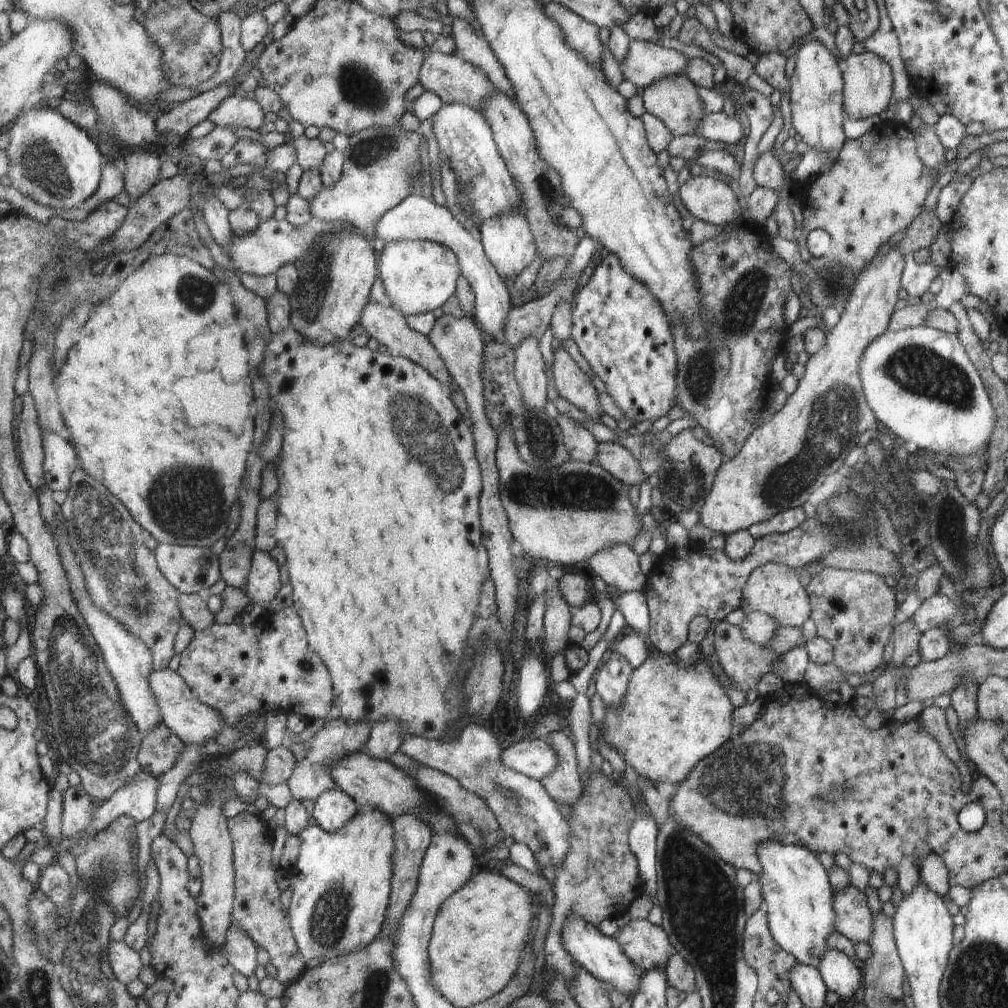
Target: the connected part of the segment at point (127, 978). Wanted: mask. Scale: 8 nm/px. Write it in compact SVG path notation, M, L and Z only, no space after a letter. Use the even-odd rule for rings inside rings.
M114 941L109 946L109 957L114 972L126 986L140 978L144 964L142 964L142 956L132 946L128 946L124 941Z

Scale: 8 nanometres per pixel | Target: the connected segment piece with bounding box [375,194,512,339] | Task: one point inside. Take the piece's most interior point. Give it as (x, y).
(417, 217)

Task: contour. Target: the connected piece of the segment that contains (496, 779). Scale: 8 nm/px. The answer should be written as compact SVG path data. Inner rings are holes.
M480 722L466 724L455 740L435 741L410 735L405 737L400 746L400 752L406 754L408 758L449 774L461 782L466 790L485 799L490 810L497 815L506 842L525 843L532 850L535 860L542 869L552 864L556 870L561 867L569 849L569 820L558 810L556 802L540 781L502 766L501 750L490 724Z

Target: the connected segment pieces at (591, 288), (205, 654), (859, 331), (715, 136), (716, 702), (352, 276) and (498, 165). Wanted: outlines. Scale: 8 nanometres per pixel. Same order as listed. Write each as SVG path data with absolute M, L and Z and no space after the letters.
M608 253L596 267L586 286L576 292L572 303L571 338L591 366L593 374L604 382L614 404L622 410L625 418L632 420L634 426L643 420L653 422L658 427L666 424L668 412L679 404L676 382L677 354L668 328L667 314L656 296L624 268L615 254Z
M284 607L278 611L268 610L251 625L246 625L244 623L240 625L236 624L236 622L225 625L214 623L209 629L197 631L190 646L182 653L178 671L186 679L186 682L189 682L189 685L192 687L192 690L195 692L197 697L202 699L202 702L218 709L227 720L227 724L234 728L238 726L241 720L247 715L255 714L256 712L258 714L266 715L270 714L274 710L280 710L287 714L299 714L304 718L312 718L312 720L314 720L314 718L325 719L326 716L328 716L328 712L332 710L332 700L335 700L333 693L333 681L332 676L329 674L329 669L325 663L322 662L320 655L316 654L312 648L310 648L308 634L306 634L306 630L304 630L304 626L302 626L300 615L293 609L293 607Z
M892 246L887 252L879 249L871 263L859 272L843 308L839 308L839 322L826 332L824 344L808 359L796 390L787 398L784 406L767 418L746 440L736 456L724 459L718 467L709 495L698 510L702 526L729 535L768 521L785 510L802 507L810 494L822 486L826 476L841 468L854 442L858 442L860 420L876 422L869 403L865 401L860 362L868 346L888 328L894 304L898 302L900 274L904 274L904 270L904 256L898 247Z
M721 111L708 113L697 126L697 134L703 141L714 140L714 142L724 142L734 147L742 140L744 131L736 116L731 118Z
M652 651L638 668L633 669L619 705L611 709L607 707L604 726L599 732L601 740L615 748L625 762L648 781L681 783L688 778L698 761L730 740L732 702L702 661L705 660L701 654L696 665L682 667L675 657Z
M353 225L350 226L354 229L342 229L337 233L324 233L320 238L316 238L316 244L312 246L312 249L310 249L305 256L302 256L302 258L298 258L298 260L293 262L293 265L298 269L299 277L293 293L288 296L291 308L291 325L302 336L305 336L307 341L312 341L319 345L328 345L332 341L341 341L342 339L346 339L346 334L350 332L350 328L358 322L358 318L361 318L361 314L366 306L366 300L368 300L368 296L370 296L370 288L372 288L374 280L376 280L376 254L374 254L374 248L372 248L372 244L366 240L366 237L360 231L358 231Z
M462 103L444 105L434 116L434 134L440 153L448 157L458 188L473 202L479 220L505 216L520 205L520 194L512 182L513 175L497 149L488 119L474 107Z

